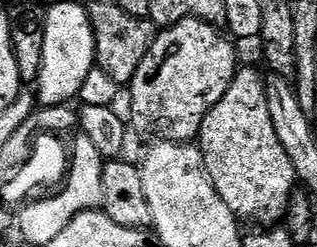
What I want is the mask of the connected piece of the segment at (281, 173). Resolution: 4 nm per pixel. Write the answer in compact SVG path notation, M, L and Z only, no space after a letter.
M239 67L232 86L228 86L228 94L224 94L224 98L210 108L196 137L197 147L202 150L202 167L210 175L216 194L220 194L224 206L228 206L228 210L232 210L239 221L259 220L262 226L277 225L285 217L290 194L296 188L292 158L288 158L272 122L271 99L266 92L266 76L254 68Z

